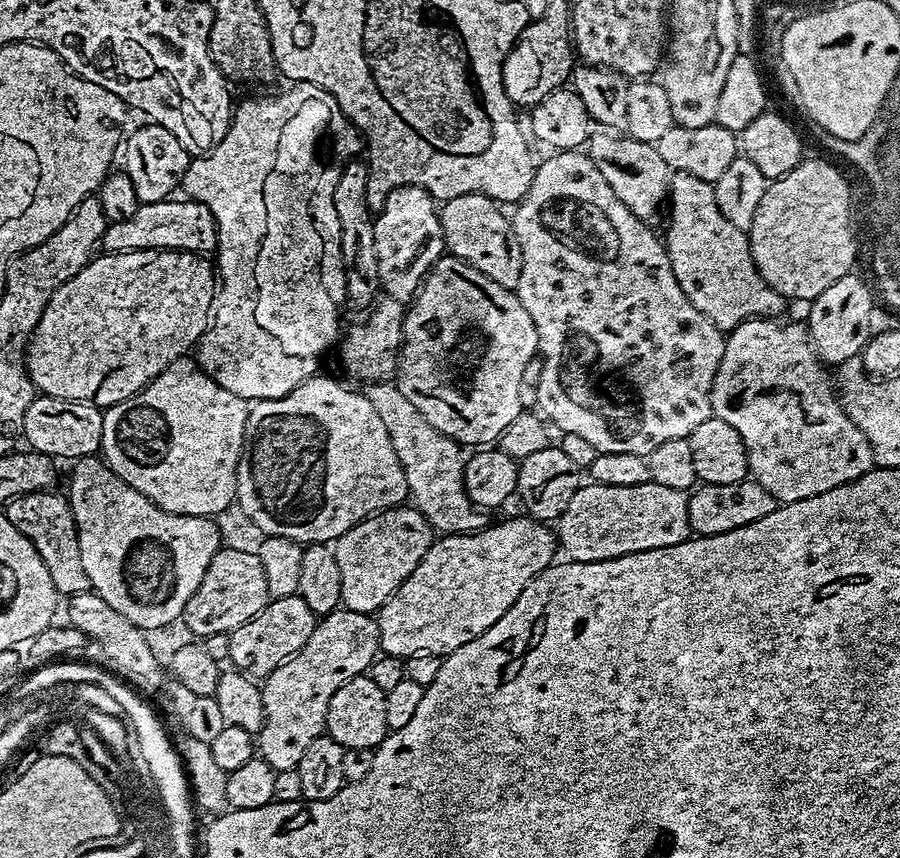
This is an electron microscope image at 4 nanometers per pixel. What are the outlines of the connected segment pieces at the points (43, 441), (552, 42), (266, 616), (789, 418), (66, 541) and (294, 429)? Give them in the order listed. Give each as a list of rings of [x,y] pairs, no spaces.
[[[40,394],[30,402],[30,410],[26,410],[22,436],[25,441],[28,439],[27,447],[33,452],[75,462],[82,456],[95,456],[101,451],[103,421],[103,411],[91,400],[54,398]]]
[[[551,10],[545,11],[543,15],[541,15],[539,18],[533,19],[536,20],[533,22],[532,25],[529,26],[528,29],[525,30],[524,33],[520,36],[520,41],[517,42],[516,45],[513,46],[512,49],[507,49],[506,55],[503,57],[502,60],[502,68],[504,64],[504,88],[506,91],[508,91],[508,96],[510,99],[513,100],[516,104],[528,104],[527,106],[535,106],[537,104],[541,104],[545,98],[547,98],[548,95],[551,94],[551,92],[557,91],[561,87],[560,84],[569,79],[571,77],[573,71],[574,71],[574,63],[572,64],[572,60],[574,61],[574,45],[570,39],[570,16],[567,11],[564,12],[551,12]]]
[[[300,595],[287,596],[277,600],[269,599],[267,606],[250,622],[238,626],[230,633],[230,652],[228,660],[239,671],[253,677],[263,678],[282,666],[291,656],[298,654],[302,646],[314,634],[318,617],[306,606]]]
[[[757,318],[731,329],[713,388],[712,410],[742,434],[751,479],[758,481],[780,504],[793,504],[854,482],[872,471],[874,461],[867,438],[845,414],[837,393],[832,393],[824,377],[825,369],[809,341],[794,329],[778,328],[775,324],[773,319]]]
[[[56,490],[31,492],[11,500],[6,505],[6,515],[32,543],[34,550],[38,550],[38,558],[42,558],[46,570],[50,570],[50,582],[54,582],[61,597],[71,598],[91,589],[90,574],[86,574],[86,566],[82,566],[82,546],[78,546],[78,526],[72,502],[67,495],[59,496]]]
[[[317,374],[304,384],[299,384],[290,394],[273,400],[258,400],[249,407],[246,434],[244,435],[244,452],[240,455],[240,465],[236,467],[236,498],[247,517],[260,526],[265,536],[281,536],[296,540],[305,546],[309,544],[328,544],[335,542],[346,530],[355,524],[360,524],[370,516],[383,512],[386,508],[403,505],[409,499],[408,483],[404,477],[402,466],[396,457],[394,446],[391,445],[390,435],[382,424],[378,411],[369,402],[363,391],[355,392],[336,380],[331,380],[325,374]]]

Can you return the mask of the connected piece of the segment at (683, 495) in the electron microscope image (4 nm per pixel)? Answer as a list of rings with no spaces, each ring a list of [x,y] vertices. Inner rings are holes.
[[[588,482],[577,490],[574,498],[570,498],[570,506],[566,506],[554,531],[563,555],[565,552],[568,555],[565,557],[577,564],[617,560],[646,550],[658,550],[689,539],[688,498],[689,493],[685,490],[674,490],[670,486],[658,486],[651,482],[642,486],[606,486]]]

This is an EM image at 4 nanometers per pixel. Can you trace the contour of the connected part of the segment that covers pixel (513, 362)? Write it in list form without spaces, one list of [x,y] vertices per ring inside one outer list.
[[[445,254],[428,273],[404,314],[402,356],[408,359],[407,387],[414,393],[412,402],[431,426],[459,445],[491,445],[526,410],[524,395],[530,392],[528,367],[538,356],[538,346],[536,326],[513,289],[503,288],[458,257]]]

